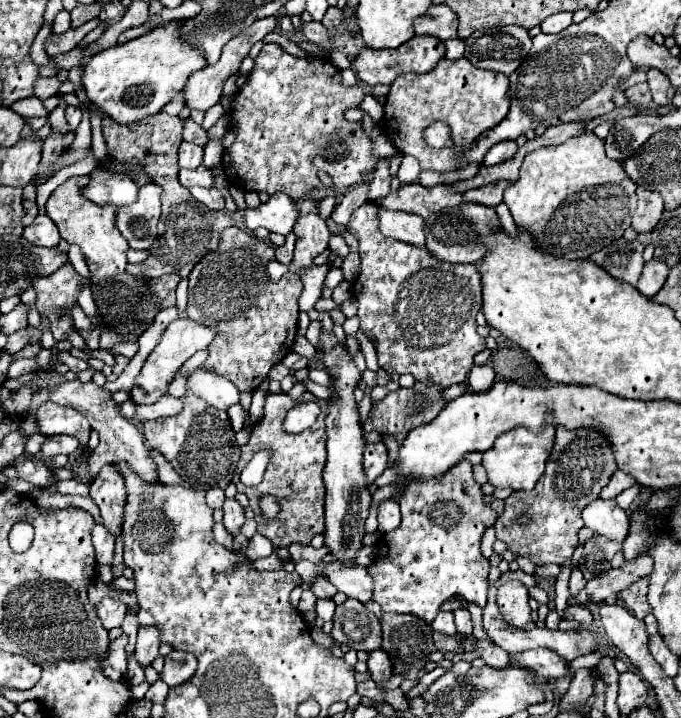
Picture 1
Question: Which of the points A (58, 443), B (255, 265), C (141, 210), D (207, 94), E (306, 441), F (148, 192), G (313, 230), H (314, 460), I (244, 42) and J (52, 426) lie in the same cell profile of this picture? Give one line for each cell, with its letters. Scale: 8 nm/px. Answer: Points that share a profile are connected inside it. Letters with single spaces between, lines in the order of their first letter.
A
B
C F
D I
E H
G
J

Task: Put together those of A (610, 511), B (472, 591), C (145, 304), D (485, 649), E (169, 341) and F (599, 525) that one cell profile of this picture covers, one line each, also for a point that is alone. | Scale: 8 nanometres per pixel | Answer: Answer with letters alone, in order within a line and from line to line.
A F
B
C
D
E

